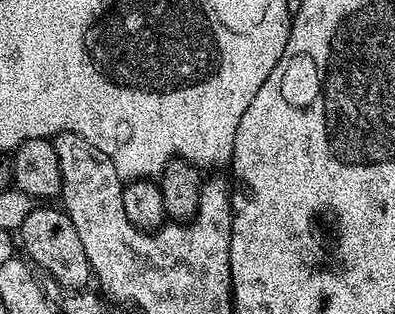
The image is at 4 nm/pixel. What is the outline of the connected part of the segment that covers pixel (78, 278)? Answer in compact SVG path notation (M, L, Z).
M36 205L19 227L17 238L21 243L22 253L40 271L43 269L57 285L68 286L71 289L68 291L75 292L78 291L75 290L78 286L85 285L90 278L92 280L93 264L89 260L89 256L85 256L85 248L81 245L81 236L77 236L77 228L73 228L73 220L69 220L66 210L62 208L54 210L51 206L54 205Z

